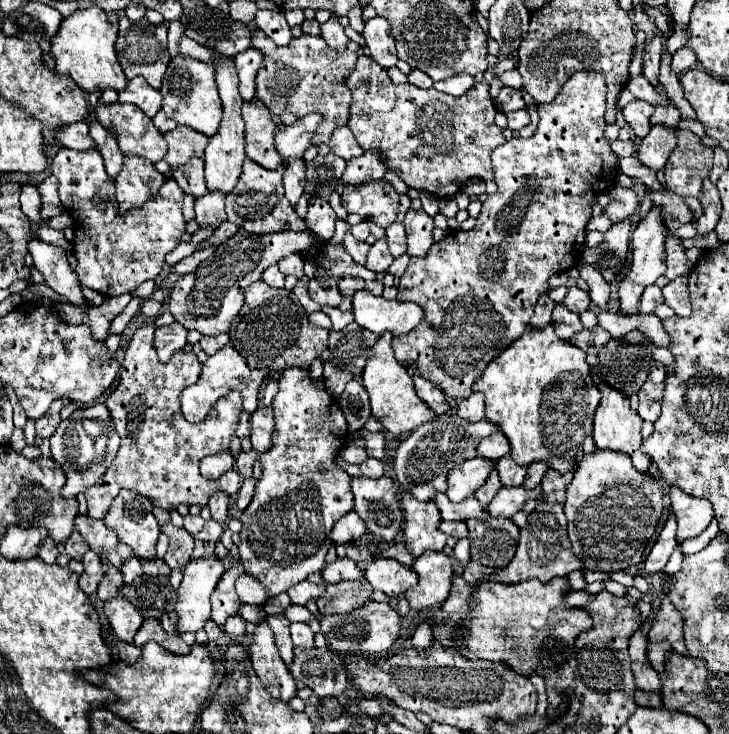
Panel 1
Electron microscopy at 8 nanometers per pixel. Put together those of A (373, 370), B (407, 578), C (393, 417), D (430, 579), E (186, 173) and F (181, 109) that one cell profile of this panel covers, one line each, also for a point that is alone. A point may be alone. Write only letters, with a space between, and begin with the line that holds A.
A C
B
D
E
F

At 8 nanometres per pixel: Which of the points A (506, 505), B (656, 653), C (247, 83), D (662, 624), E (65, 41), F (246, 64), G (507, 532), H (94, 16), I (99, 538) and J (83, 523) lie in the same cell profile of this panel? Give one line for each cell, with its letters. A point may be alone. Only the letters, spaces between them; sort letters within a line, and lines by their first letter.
A
B
C F
D
E H
G
I J

